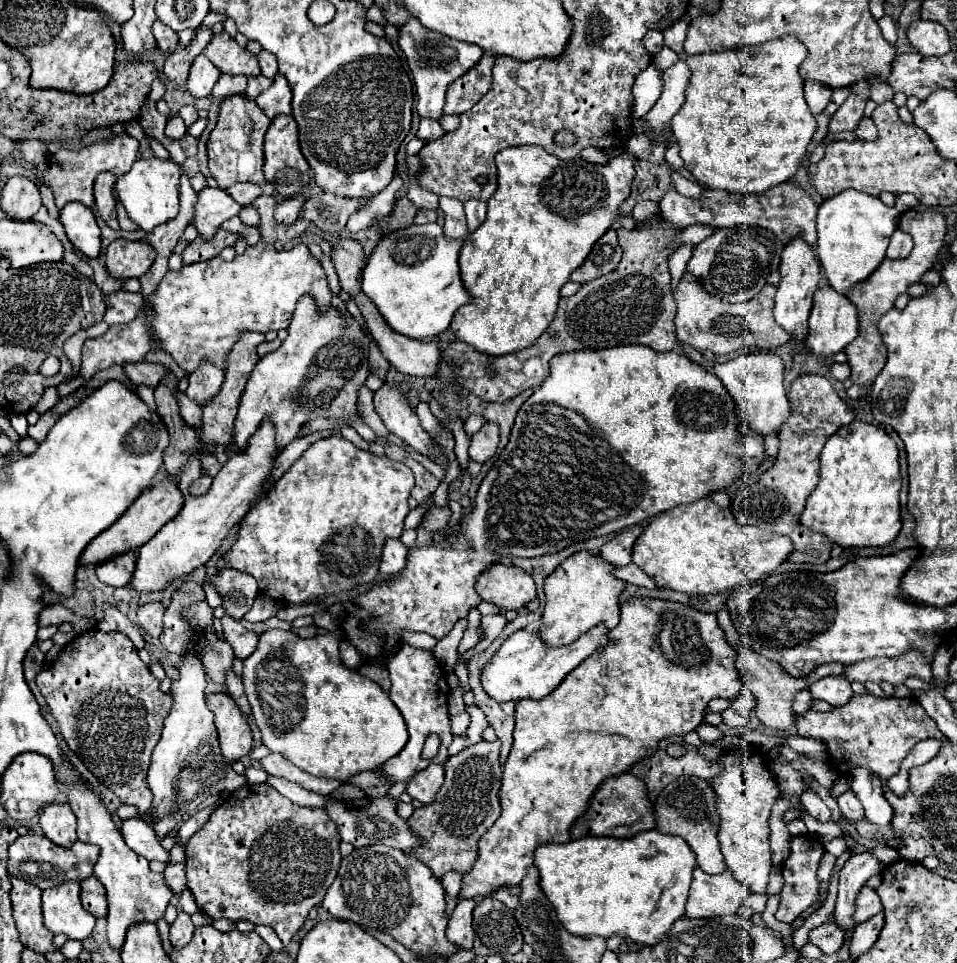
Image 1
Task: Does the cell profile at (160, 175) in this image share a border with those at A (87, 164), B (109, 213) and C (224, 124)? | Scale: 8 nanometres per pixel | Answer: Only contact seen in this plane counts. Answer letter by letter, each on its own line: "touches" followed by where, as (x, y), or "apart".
A: touches (129, 168)
B: touches (114, 189)
C: apart

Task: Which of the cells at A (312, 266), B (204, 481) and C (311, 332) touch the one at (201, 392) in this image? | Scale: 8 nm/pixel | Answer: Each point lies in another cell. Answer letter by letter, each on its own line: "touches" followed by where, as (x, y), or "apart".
A: touches (210, 362)
B: apart
C: apart

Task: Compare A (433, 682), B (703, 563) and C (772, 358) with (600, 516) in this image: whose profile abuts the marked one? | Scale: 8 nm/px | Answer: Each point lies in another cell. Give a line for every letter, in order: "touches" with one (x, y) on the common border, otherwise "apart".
A: touches (393, 651)
B: touches (685, 503)
C: touches (736, 403)

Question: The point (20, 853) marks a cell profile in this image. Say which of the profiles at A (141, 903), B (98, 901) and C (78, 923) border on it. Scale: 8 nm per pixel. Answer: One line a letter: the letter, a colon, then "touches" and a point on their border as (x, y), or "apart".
A: touches (98, 851)
B: touches (85, 878)
C: touches (62, 883)

